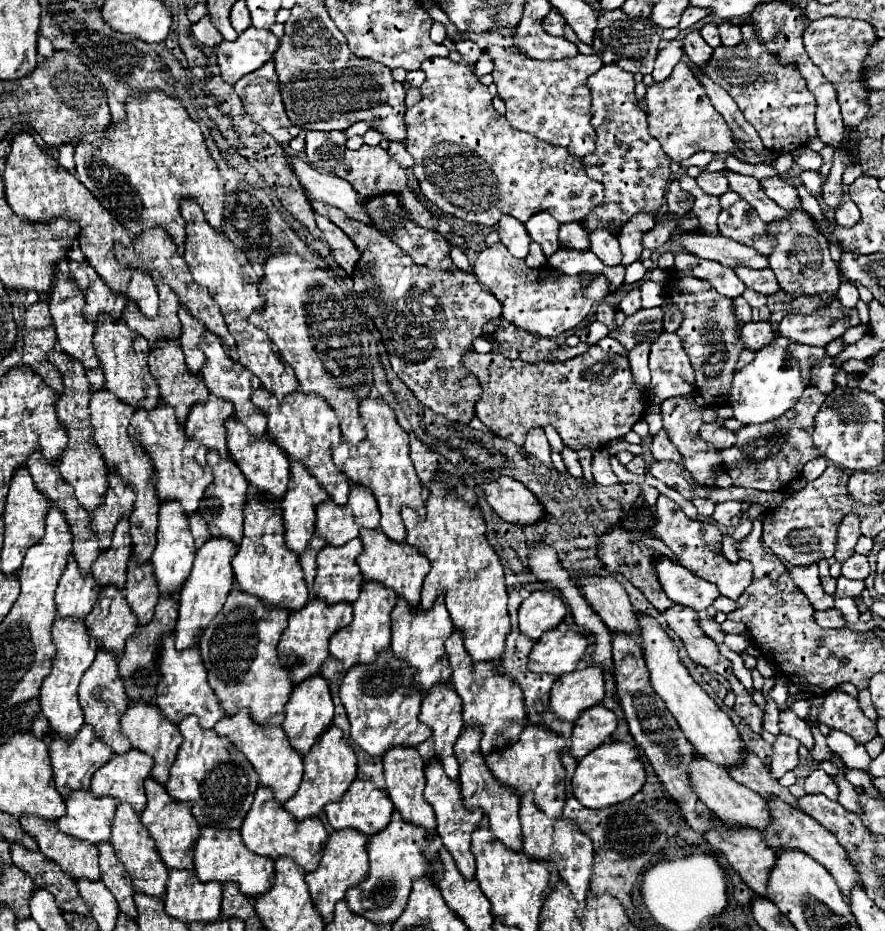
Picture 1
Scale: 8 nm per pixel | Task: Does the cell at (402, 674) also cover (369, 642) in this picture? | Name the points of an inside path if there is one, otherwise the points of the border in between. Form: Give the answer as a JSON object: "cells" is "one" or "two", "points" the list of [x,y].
{"cells":"two","points":[[345,672],[351,670],[352,667],[359,665],[367,665],[368,663],[375,661],[380,651],[387,650],[387,648],[391,646]]}

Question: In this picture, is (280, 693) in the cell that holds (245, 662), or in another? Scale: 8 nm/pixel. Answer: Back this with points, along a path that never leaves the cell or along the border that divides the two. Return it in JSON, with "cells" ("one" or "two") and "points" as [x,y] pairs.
{"cells":"one","points":[[245,680]]}

